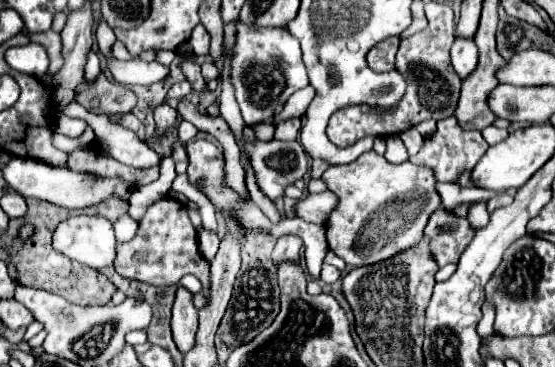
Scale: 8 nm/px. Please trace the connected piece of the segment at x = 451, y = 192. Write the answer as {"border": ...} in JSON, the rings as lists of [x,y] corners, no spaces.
{"border":[[[438,182],[436,184],[436,190],[440,194],[441,205],[447,209],[478,200],[488,201],[490,198],[502,194],[476,187],[460,187],[456,184],[445,182]]]}

